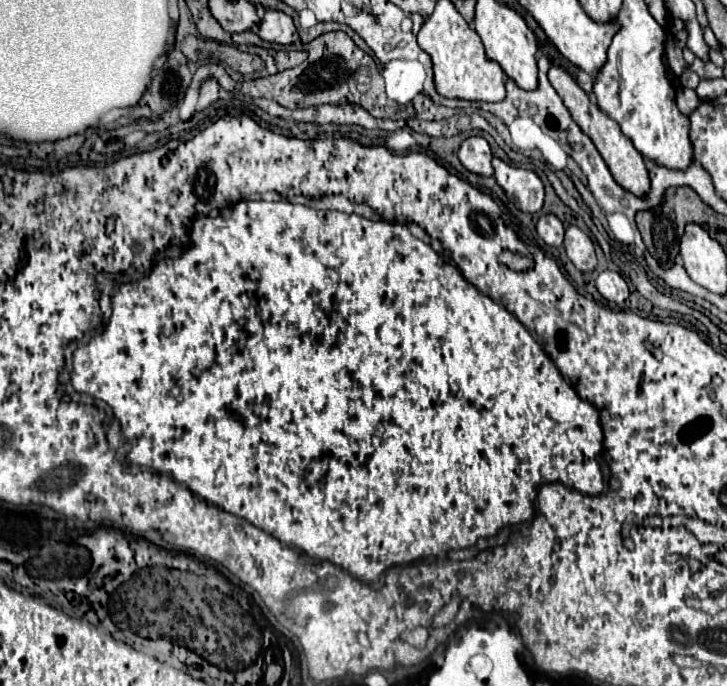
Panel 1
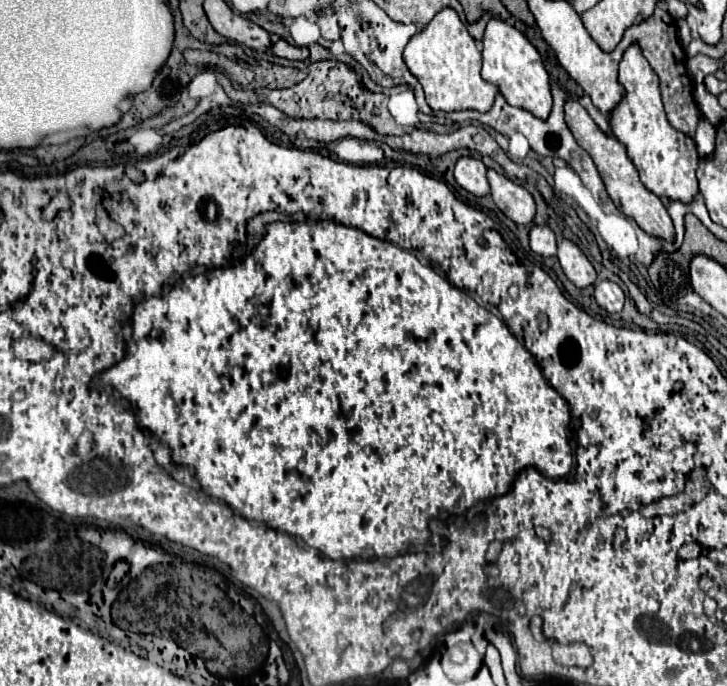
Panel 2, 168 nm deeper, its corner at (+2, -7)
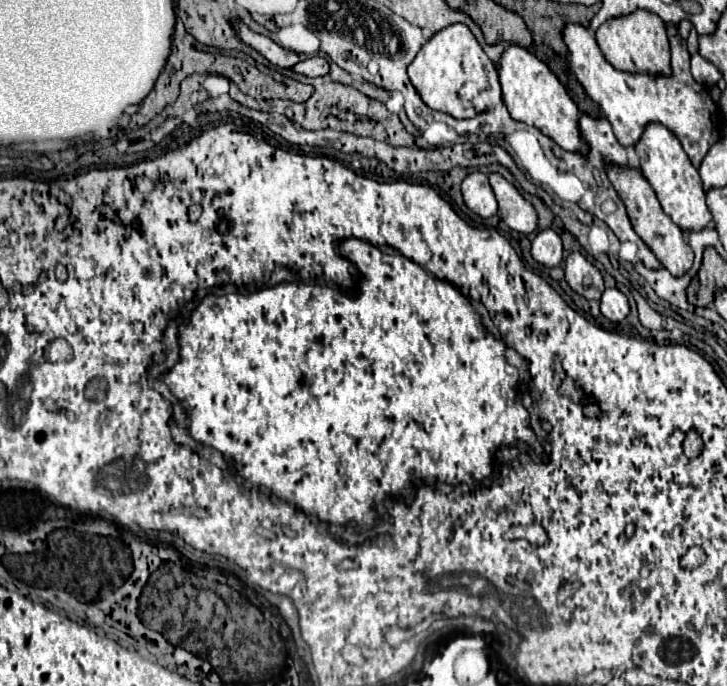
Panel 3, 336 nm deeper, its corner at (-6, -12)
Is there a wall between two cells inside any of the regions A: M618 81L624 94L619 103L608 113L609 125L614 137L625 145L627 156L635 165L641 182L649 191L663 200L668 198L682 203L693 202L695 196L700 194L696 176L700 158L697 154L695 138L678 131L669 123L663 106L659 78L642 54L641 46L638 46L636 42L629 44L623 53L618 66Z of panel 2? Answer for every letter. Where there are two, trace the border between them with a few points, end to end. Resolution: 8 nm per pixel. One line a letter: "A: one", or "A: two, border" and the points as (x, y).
A: one

